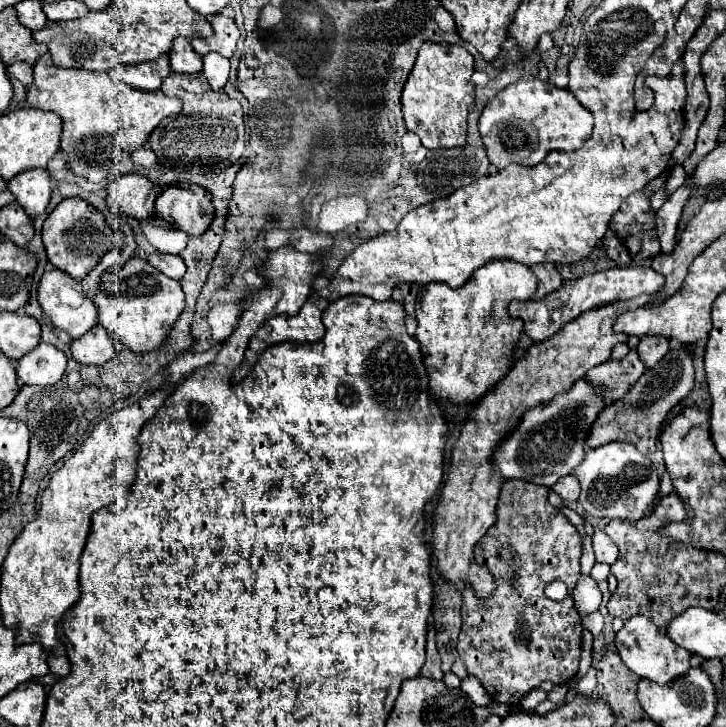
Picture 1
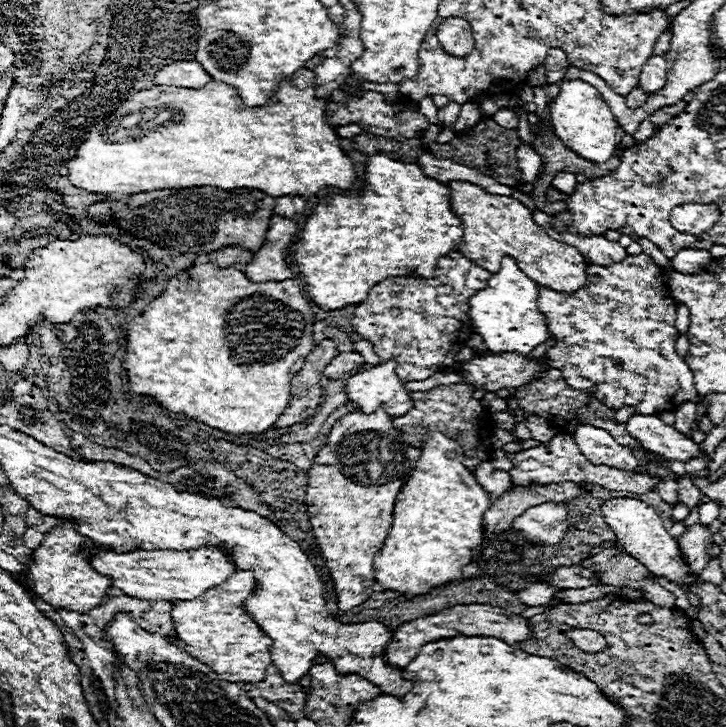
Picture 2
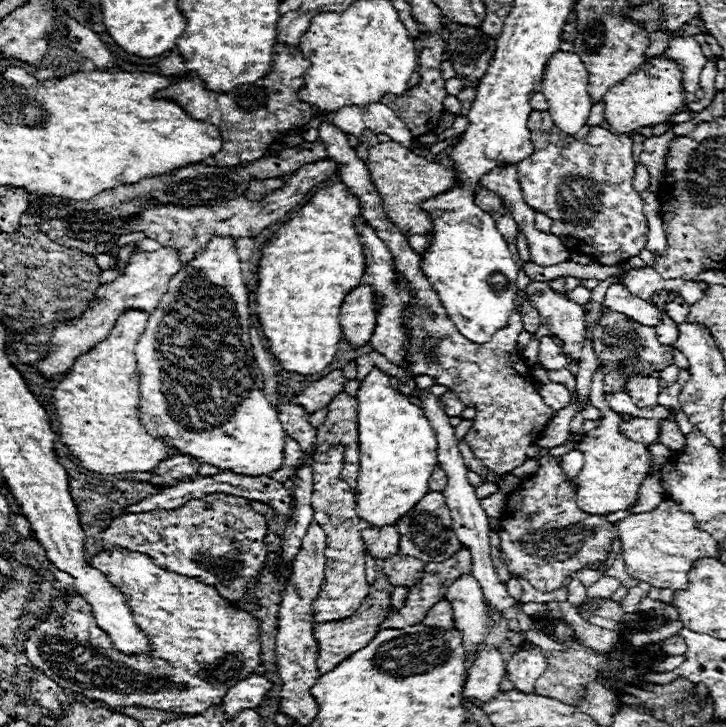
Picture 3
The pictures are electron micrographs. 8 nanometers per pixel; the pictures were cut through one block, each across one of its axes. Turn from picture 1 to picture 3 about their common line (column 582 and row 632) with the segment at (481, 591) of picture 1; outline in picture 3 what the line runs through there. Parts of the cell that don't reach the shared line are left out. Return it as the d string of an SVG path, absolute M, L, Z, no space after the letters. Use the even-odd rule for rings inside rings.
M376 590L376 592L370 592L370 596L366 596L366 600L360 604L360 608L358 608L358 612L354 612L354 616L350 616L346 620L332 620L332 622L316 624L314 626L314 638L318 640L318 660L316 660L316 666L318 666L320 674L330 672L342 660L346 660L350 654L354 654L356 650L364 648L376 636L378 624L388 614L388 606L390 606L390 594Z

